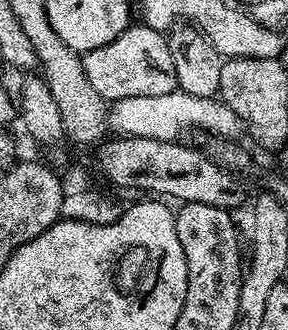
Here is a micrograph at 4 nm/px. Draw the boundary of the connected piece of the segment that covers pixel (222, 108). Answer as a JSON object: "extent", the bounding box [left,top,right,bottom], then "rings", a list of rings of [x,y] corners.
{"extent":[107,89,245,141],"rings":[[[180,89],[161,93],[157,97],[125,97],[114,100],[107,113],[107,122],[116,136],[149,137],[157,141],[178,140],[186,131],[208,131],[223,139],[235,139],[245,131],[237,113],[233,113],[229,105],[215,97],[194,96],[193,93]]]}

